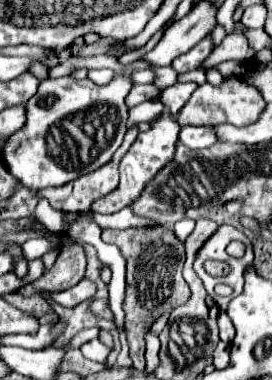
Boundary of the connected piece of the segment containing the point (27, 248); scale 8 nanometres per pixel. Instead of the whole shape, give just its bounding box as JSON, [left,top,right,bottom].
[22,238,54,260]

